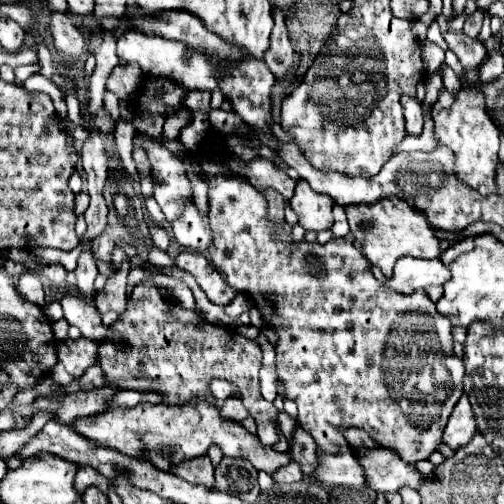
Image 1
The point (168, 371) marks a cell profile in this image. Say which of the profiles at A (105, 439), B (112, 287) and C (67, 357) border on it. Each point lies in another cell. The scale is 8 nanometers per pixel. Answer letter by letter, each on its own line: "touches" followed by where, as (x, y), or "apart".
A: touches (204, 401)
B: touches (126, 307)
C: touches (96, 355)

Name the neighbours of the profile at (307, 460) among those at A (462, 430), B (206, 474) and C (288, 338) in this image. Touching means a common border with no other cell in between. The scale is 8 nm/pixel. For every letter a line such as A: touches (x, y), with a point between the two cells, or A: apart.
A: apart
B: apart
C: touches (313, 442)

